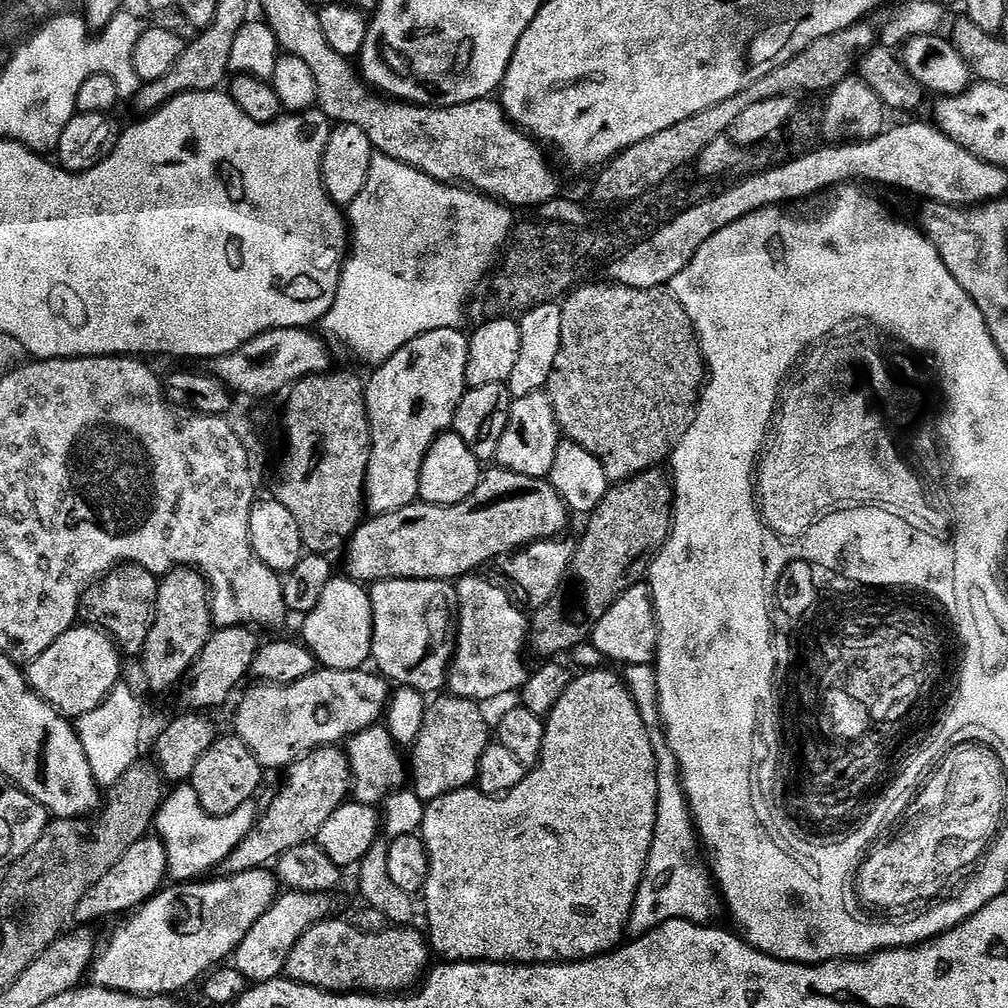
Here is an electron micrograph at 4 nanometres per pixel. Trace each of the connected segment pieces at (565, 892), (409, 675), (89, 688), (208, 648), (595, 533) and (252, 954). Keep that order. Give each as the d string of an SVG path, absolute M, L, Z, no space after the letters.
M584 670L580 677L569 679L568 688L558 702L553 706L544 720L544 739L540 741L540 759L531 770L525 771L522 782L514 786L514 790L505 792L503 796L483 796L478 790L471 787L459 788L457 792L446 794L437 800L427 801L424 809L424 820L420 823L418 835L424 842L424 849L428 852L428 877L422 889L424 896L424 908L428 911L428 928L426 936L430 941L430 948L433 953L441 952L444 956L449 956L452 962L500 962L513 952L513 957L527 958L532 962L575 962L577 960L590 960L594 956L602 956L606 952L613 951L621 943L621 936L625 933L628 915L632 911L632 903L636 900L636 890L640 885L640 879L644 877L644 867L650 854L650 846L654 838L654 826L656 825L656 807L658 806L658 778L656 777L656 752L652 748L652 738L650 729L644 725L644 719L640 713L640 708L636 704L632 691L628 689L627 683L620 680L612 672L596 672L600 670Z
M383 580L371 585L372 655L379 675L393 685L435 693L445 685L446 671L454 651L454 588L447 580Z
M73 626L38 658L27 661L28 686L67 718L90 714L121 683L122 653L107 632L91 626Z
M230 627L213 631L186 680L188 686L184 694L191 709L206 710L202 708L222 705L237 684L243 682L244 675L249 675L256 652L262 643L261 637L258 638L255 634L257 633L251 627Z
M649 470L647 472L639 472L637 476L632 476L629 480L622 480L613 483L609 487L607 494L602 498L602 502L590 513L587 517L588 525L584 528L584 537L580 540L580 545L577 543L572 550L572 557L570 558L570 566L568 567L568 573L564 575L564 581L560 583L560 587L556 589L556 593L550 598L550 602L546 602L540 608L535 609L530 616L530 627L528 629L527 643L537 652L538 655L544 656L540 658L560 658L563 652L571 653L573 650L580 647L581 644L585 643L589 639L593 622L598 618L602 618L602 614L606 614L606 610L613 604L616 597L623 596L637 583L636 579L643 577L647 573L650 567L650 560L653 554L659 552L661 546L669 538L672 530L672 513L674 511L674 493L672 486L667 475L664 476L660 473L660 470Z
M285 891L277 899L258 922L242 938L242 942L237 946L234 953L235 971L241 973L248 982L263 982L275 980L284 971L284 963L288 960L290 950L298 942L298 938L310 930L314 924L319 924L321 920L329 919L332 904L328 901L327 895L319 892L294 892Z

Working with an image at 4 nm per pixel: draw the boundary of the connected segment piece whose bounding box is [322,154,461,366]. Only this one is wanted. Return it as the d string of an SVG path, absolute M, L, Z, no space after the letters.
M373 155L366 186L346 212L346 220L350 225L350 251L340 269L336 295L331 297L322 329L324 328L325 337L328 335L330 339L337 340L346 351L353 352L358 359L365 360L371 366L386 363L415 336L421 336L430 330L461 327L454 304L448 310L440 296L436 296L434 304L434 296L410 292L412 284L418 288L420 274L414 274L414 258L420 254L420 206L428 206L428 184L430 182L426 174L389 156Z

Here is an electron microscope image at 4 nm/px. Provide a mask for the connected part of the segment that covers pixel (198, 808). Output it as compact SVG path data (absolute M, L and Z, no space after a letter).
M176 786L173 792L163 797L157 811L154 828L159 839L164 841L168 855L168 876L176 882L192 882L203 872L216 869L246 838L250 827L248 808L240 807L229 816L212 816L198 802L196 791L190 786Z

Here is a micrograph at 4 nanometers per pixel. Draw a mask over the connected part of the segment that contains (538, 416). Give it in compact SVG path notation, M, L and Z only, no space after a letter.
M543 391L515 397L508 409L508 425L496 447L495 463L514 474L545 479L551 473L554 454L562 442L560 424L552 409L550 398Z

